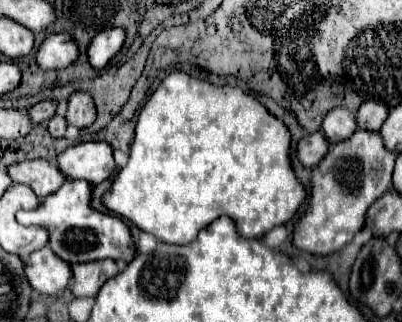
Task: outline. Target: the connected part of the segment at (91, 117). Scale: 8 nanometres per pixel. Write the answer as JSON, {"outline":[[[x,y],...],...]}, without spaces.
{"outline":[[[73,92],[69,96],[69,108],[67,108],[67,122],[77,128],[87,128],[95,122],[95,106],[89,94],[85,92]]]}

